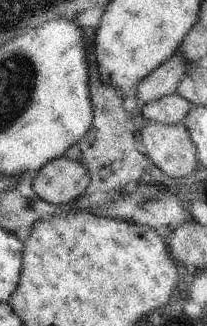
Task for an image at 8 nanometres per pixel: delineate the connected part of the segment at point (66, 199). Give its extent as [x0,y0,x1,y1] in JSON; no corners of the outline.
[32,155,90,207]

